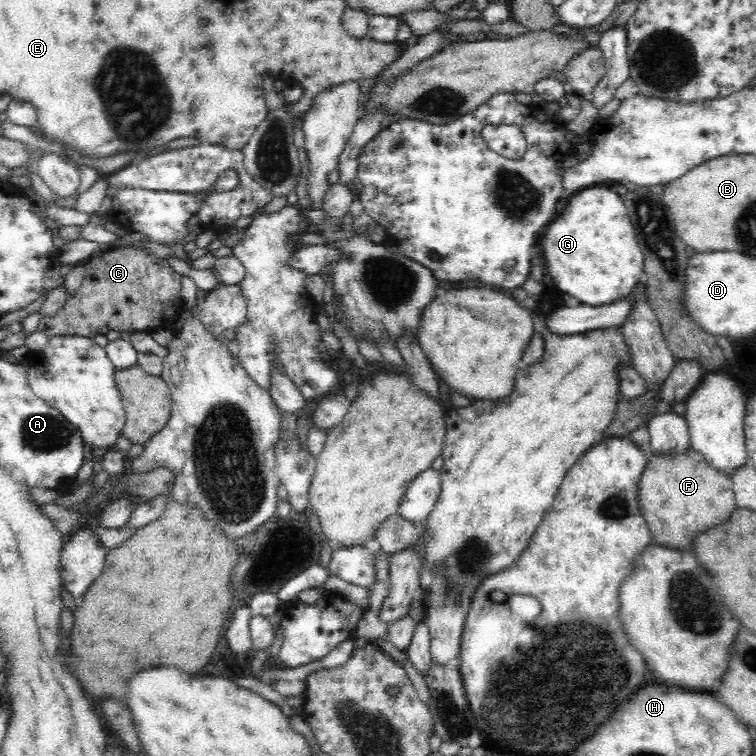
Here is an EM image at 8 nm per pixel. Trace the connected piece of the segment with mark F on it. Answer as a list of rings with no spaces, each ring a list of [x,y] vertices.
[[[692,448],[687,454],[673,456],[656,456],[647,462],[647,469],[640,477],[638,505],[640,513],[646,519],[648,529],[651,530],[652,543],[669,549],[690,550],[692,542],[699,534],[724,525],[737,510],[732,479],[712,469],[703,456],[697,454]]]

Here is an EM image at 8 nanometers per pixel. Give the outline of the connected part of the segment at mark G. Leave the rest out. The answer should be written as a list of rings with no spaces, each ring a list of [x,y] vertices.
[[[606,184],[592,186],[572,194],[560,208],[564,212],[558,212],[560,216],[546,226],[546,232],[540,236],[544,246],[544,266],[560,295],[569,294],[588,306],[602,306],[628,297],[636,282],[644,278],[643,250],[637,241],[635,228],[630,224],[626,205],[622,196],[604,186]]]

